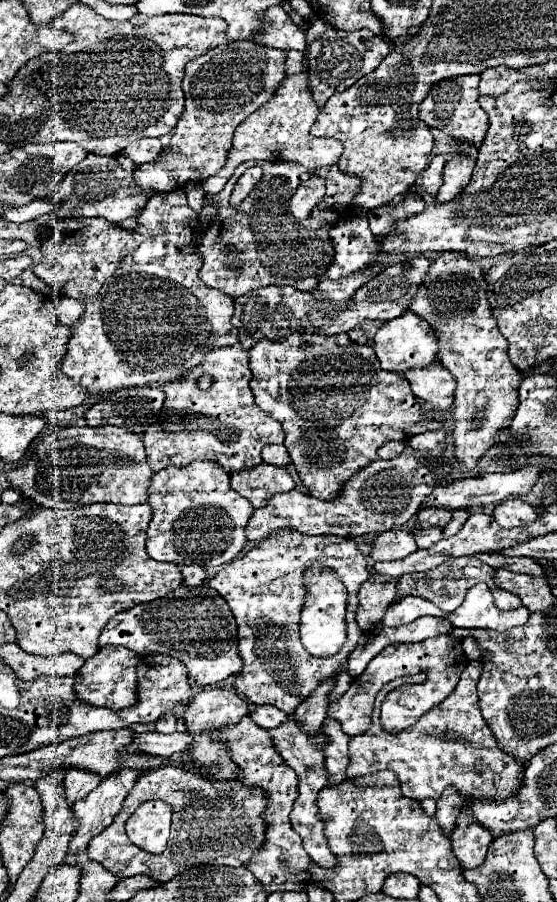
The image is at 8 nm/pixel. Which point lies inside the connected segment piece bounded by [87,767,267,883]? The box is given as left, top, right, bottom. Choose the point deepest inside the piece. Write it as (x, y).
(214, 823)

